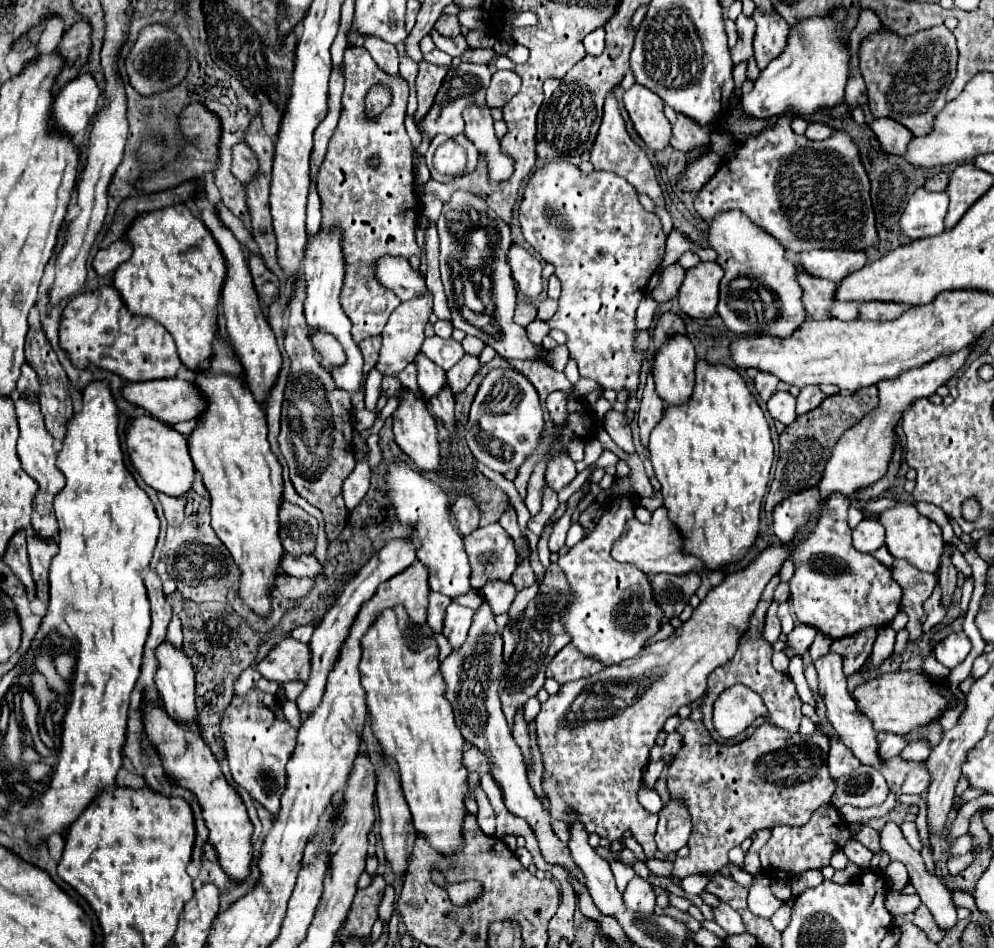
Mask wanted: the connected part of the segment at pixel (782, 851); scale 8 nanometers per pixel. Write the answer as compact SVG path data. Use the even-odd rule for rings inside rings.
M830 803L822 805L820 809L814 811L810 821L806 825L802 825L802 827L776 825L772 829L772 835L770 835L768 843L760 849L762 873L768 875L768 865L770 865L776 877L794 879L794 877L798 877L800 873L804 873L808 869L820 869L820 867L830 863L832 853L836 849L842 849L844 841L848 841L850 837L854 837L858 841L866 841L866 847L870 851L878 851L880 849L880 835L878 835L878 831L874 831L868 825L862 825L858 833L852 833L850 827L846 825L846 821L842 819L842 815L838 813L838 809L834 809Z

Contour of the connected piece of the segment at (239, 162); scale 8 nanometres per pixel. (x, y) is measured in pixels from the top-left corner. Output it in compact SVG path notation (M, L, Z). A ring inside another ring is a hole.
M238 143L232 149L232 175L240 183L248 183L258 173L258 161L246 143Z

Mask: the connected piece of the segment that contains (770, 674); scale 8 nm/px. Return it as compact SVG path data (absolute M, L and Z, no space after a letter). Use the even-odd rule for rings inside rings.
M776 575L776 577L768 583L768 587L764 589L762 599L760 599L760 603L758 603L758 607L756 607L756 611L754 611L754 615L752 615L752 619L750 619L750 631L742 637L740 647L738 647L738 653L736 653L726 665L714 669L714 673L708 677L710 693L706 695L704 703L702 703L702 711L704 711L704 719L702 719L702 721L704 721L704 725L708 727L708 731L712 737L720 743L729 745L735 744L735 742L730 741L730 739L723 739L714 731L714 725L712 725L712 707L714 707L714 701L718 699L718 695L720 695L722 691L726 691L728 687L736 685L736 683L742 683L742 685L750 687L754 693L758 693L758 695L762 697L762 701L764 701L764 705L766 705L766 709L768 709L768 721L770 721L772 725L776 725L776 727L780 727L780 729L786 729L786 731L798 731L798 727L800 727L800 719L802 719L800 707L802 707L802 701L800 701L800 697L798 697L798 693L796 693L796 687L794 687L790 675L788 675L788 673L778 673L778 671L772 667L772 653L774 653L774 651L772 651L772 645L770 645L768 641L764 641L764 637L762 637L766 609L768 609L770 603L772 603L772 595L774 595L774 589L776 589L778 583L780 583L780 577Z

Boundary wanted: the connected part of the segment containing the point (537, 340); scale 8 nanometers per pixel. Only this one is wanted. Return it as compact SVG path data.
M535 319L528 327L526 327L526 333L528 339L536 345L541 344L543 338L548 335L550 327L543 321Z

